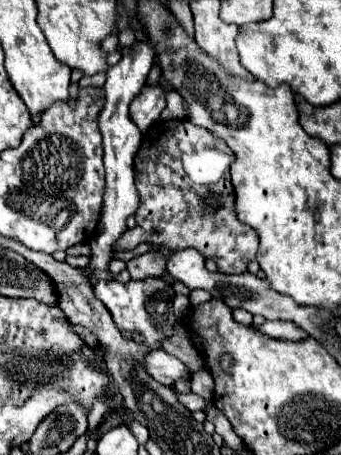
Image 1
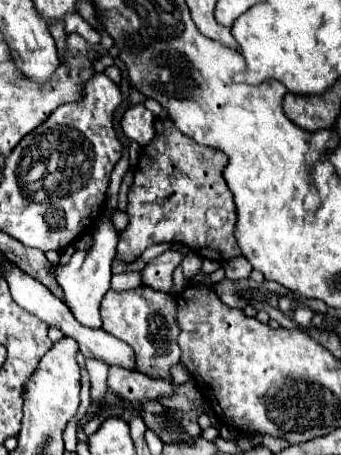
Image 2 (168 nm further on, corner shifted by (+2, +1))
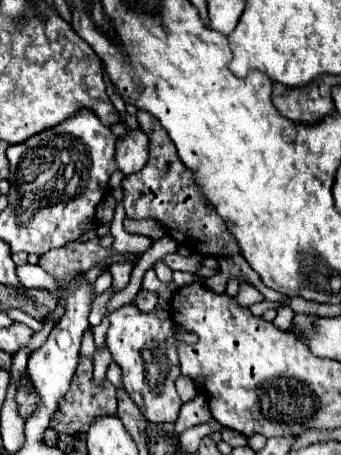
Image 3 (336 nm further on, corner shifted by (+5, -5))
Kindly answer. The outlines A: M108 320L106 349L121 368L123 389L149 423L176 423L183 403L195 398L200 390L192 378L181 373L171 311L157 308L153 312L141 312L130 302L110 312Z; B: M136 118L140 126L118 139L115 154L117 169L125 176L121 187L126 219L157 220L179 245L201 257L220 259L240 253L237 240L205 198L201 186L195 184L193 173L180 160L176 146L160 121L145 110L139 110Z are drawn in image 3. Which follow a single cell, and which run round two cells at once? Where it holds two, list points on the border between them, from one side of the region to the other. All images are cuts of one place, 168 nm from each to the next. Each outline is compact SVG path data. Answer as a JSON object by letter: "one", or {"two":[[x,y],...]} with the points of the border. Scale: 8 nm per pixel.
{"A":{"two":[[181,373],[175,379],[174,385],[183,402]]},"B":{"two":[[139,126],[148,139],[147,160],[138,171],[125,176]]}}

